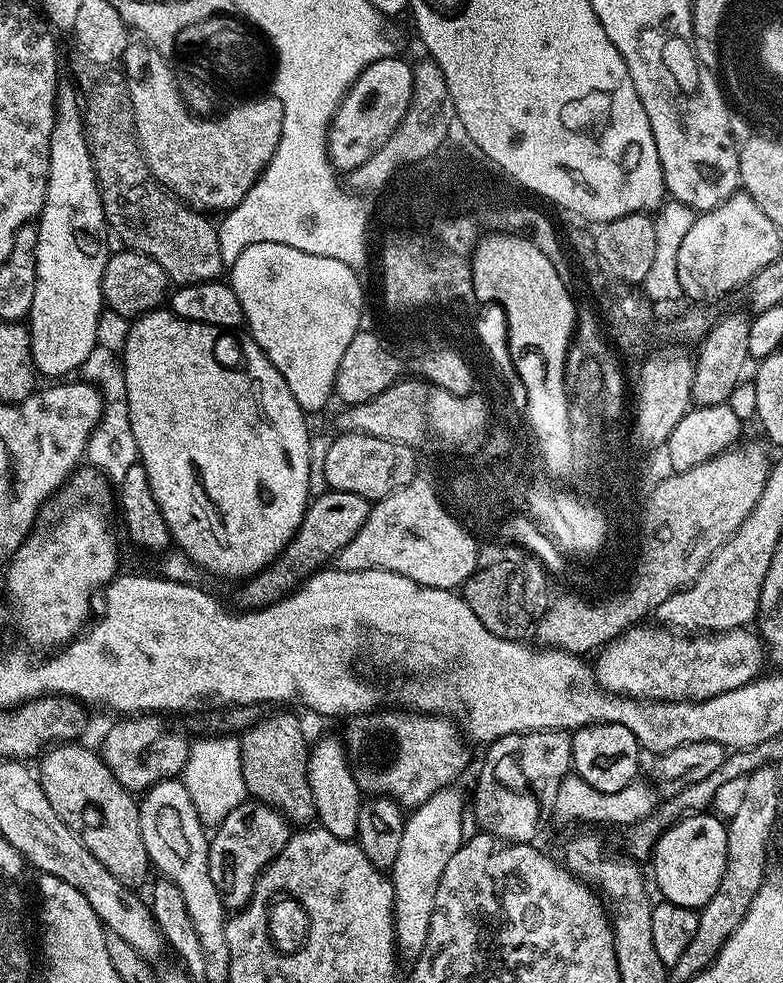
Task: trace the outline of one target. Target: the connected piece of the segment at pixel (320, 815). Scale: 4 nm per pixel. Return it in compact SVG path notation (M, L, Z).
M339 739L320 740L311 745L306 756L306 775L310 784L310 794L316 807L315 819L319 827L330 830L336 838L352 840L358 826L358 810L362 793L352 777L352 767L348 764L348 753Z

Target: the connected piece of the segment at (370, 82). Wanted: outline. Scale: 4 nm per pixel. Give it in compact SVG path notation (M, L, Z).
M391 55L366 65L358 73L356 80L349 85L340 103L336 105L336 112L332 115L332 122L328 129L328 158L333 169L351 170L364 164L380 147L384 137L392 131L398 113L403 109L412 92L412 67L409 61L396 59L395 55Z

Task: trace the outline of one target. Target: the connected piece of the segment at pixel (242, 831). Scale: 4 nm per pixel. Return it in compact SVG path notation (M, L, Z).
M248 798L237 808L230 810L230 814L226 814L226 818L215 825L213 832L216 833L211 833L210 839L207 841L209 876L220 892L224 904L229 909L238 910L252 896L256 880L264 871L265 865L280 852L280 847L288 840L290 824L277 809L270 807L269 804L261 804L255 799Z

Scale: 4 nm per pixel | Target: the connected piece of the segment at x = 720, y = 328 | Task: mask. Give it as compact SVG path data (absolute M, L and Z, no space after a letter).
M740 312L724 316L703 337L704 345L700 353L694 356L692 371L692 404L707 406L709 404L729 403L732 392L745 379L744 367L750 364L748 343L750 339L749 317Z

